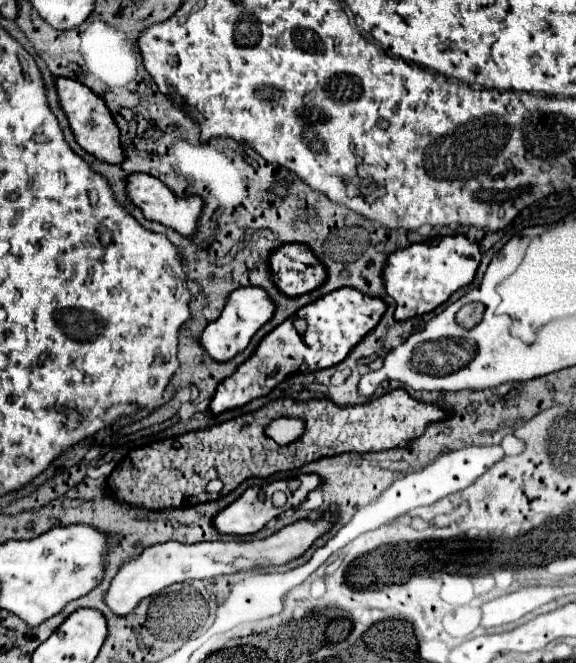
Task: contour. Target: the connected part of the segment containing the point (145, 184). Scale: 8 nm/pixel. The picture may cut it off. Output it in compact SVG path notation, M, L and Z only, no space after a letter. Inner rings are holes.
M130 174L126 180L126 198L142 210L144 218L160 222L176 232L180 232L182 236L192 236L196 232L196 220L198 214L202 210L202 200L200 196L188 196L188 198L178 198L174 196L158 178L150 176L150 174Z

